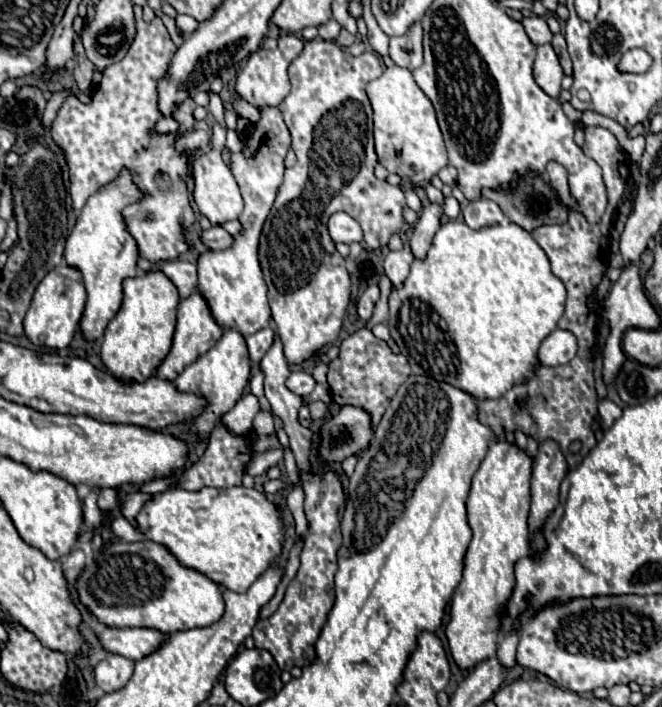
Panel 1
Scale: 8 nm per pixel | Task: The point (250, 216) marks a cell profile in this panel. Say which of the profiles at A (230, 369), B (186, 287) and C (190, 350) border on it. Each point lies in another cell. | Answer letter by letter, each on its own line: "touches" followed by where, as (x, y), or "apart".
A: touches (237, 330)
B: touches (196, 275)
C: touches (209, 308)

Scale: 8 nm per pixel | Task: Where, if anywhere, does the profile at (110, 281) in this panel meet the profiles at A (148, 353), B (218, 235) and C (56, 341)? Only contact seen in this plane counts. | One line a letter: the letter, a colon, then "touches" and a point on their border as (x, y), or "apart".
A: touches (121, 303)
B: apart
C: touches (84, 287)

